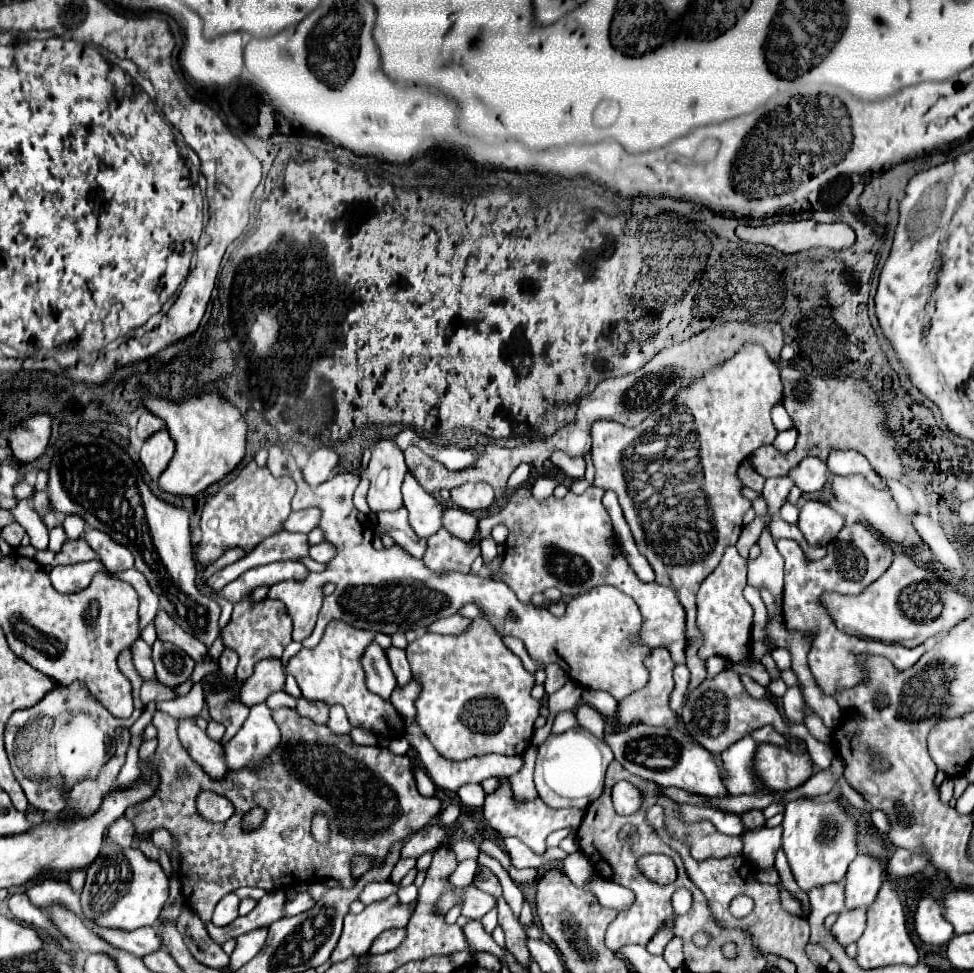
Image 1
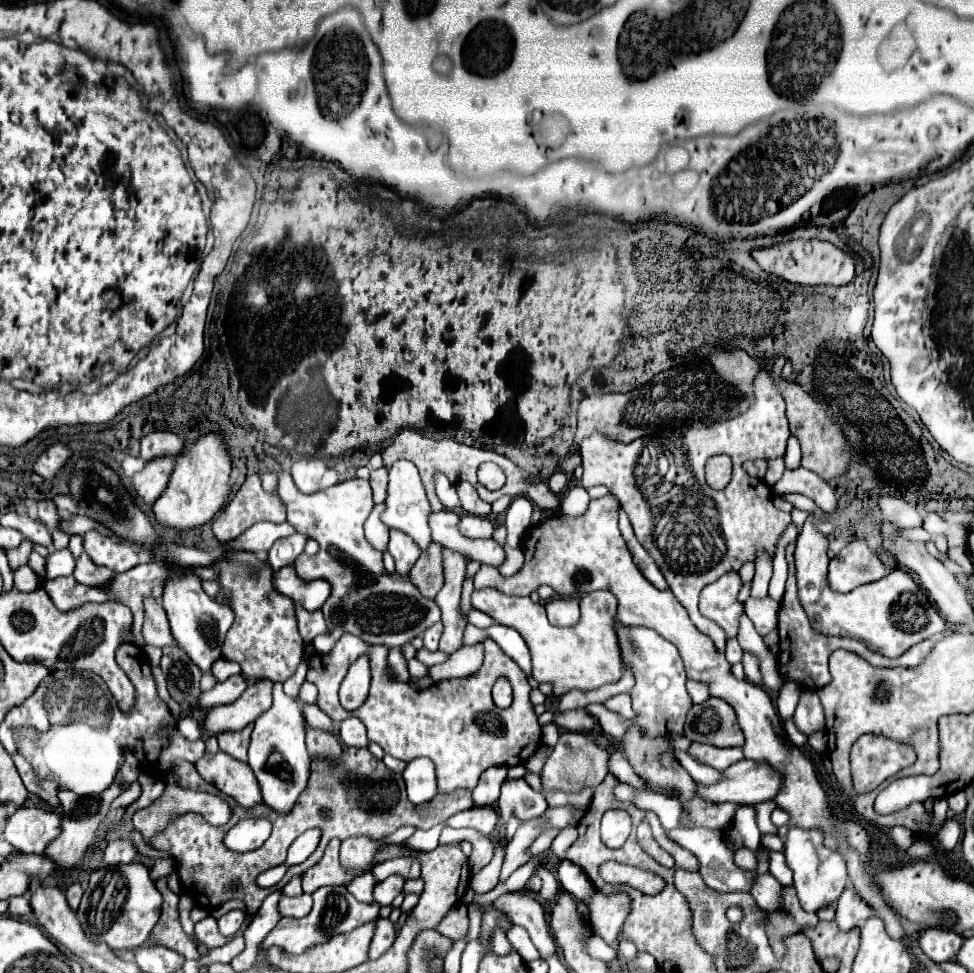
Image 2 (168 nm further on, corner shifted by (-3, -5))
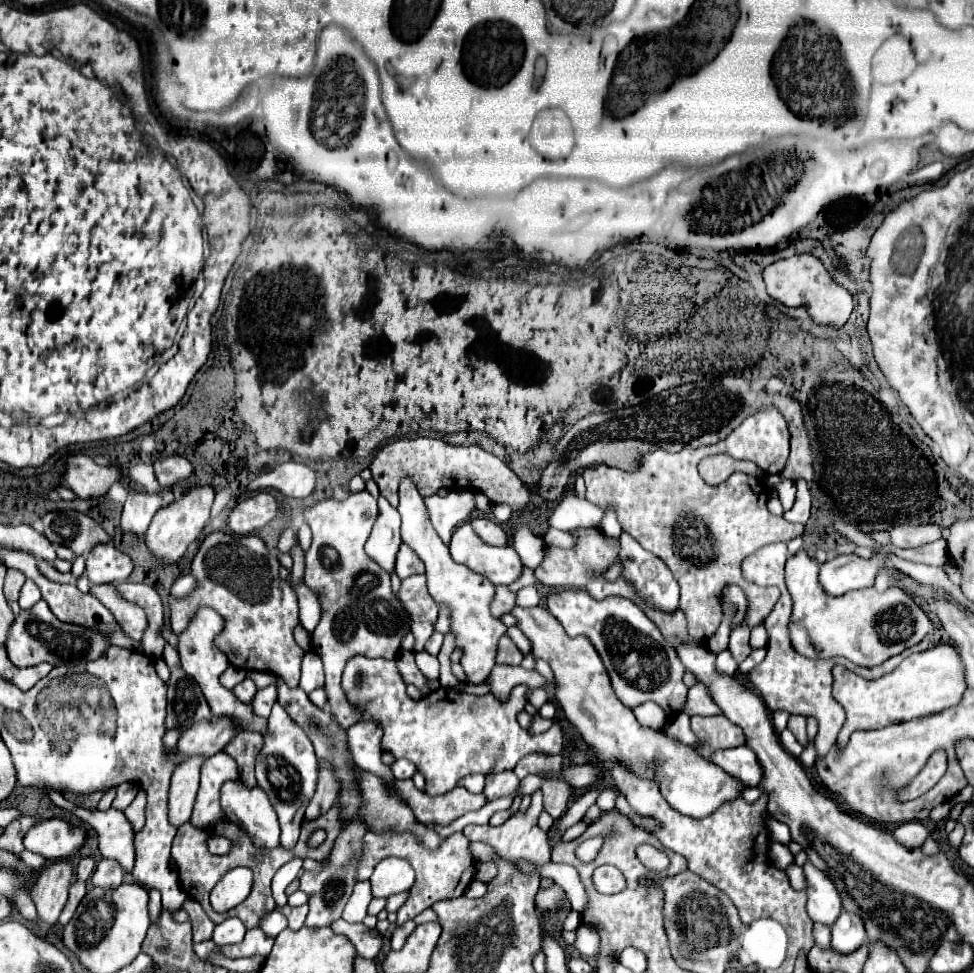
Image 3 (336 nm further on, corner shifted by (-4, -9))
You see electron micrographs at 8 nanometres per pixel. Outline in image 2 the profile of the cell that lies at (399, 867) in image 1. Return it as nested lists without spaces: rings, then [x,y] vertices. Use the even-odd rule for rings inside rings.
[[[390,875],[388,879],[384,879],[382,883],[378,883],[374,887],[374,901],[380,905],[390,905],[394,901],[394,897],[402,891],[406,879],[400,875]]]

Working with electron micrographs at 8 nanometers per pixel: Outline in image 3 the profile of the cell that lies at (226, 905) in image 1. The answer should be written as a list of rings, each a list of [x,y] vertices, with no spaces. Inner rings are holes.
[[[227,919],[223,923],[219,923],[213,931],[213,943],[223,947],[223,945],[231,945],[231,943],[241,943],[245,937],[245,925],[239,919]]]

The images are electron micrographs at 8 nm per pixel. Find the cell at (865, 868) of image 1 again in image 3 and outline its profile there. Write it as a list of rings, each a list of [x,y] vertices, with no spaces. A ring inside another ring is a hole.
[[[843,911],[831,933],[831,947],[841,955],[849,955],[865,943],[865,927],[861,925],[861,917],[853,917],[853,913]]]

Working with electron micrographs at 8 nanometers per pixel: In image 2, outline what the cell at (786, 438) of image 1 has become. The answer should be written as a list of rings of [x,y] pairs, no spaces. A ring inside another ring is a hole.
[[[782,455],[782,457],[776,457],[776,459],[770,459],[770,461],[768,461],[768,473],[766,473],[764,481],[766,481],[768,485],[774,485],[774,483],[782,477],[784,469],[786,469],[786,465],[784,465],[784,455]]]

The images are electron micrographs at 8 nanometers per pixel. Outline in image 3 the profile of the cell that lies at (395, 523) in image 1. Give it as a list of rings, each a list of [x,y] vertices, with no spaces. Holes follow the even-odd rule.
[[[401,545],[399,553],[397,553],[397,577],[399,579],[405,579],[405,577],[411,577],[415,573],[425,573],[425,567],[423,567],[423,561],[417,557],[417,553],[409,547],[409,545]]]

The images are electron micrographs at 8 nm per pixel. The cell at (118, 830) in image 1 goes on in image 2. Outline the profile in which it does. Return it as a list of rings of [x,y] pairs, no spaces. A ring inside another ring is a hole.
[[[112,839],[104,849],[104,865],[132,863],[136,857],[136,847],[130,839]]]

